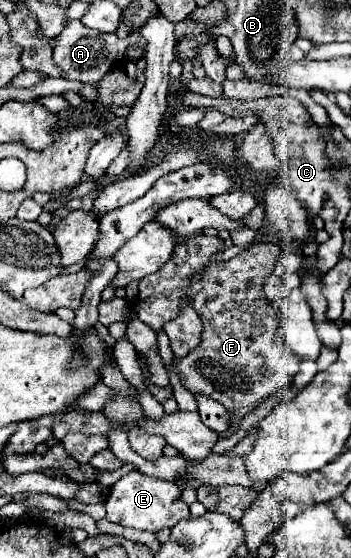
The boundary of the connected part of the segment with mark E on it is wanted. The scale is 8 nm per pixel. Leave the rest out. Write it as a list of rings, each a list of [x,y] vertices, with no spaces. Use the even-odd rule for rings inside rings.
[[[131,471],[129,475],[121,477],[105,503],[106,519],[111,523],[119,523],[125,527],[133,527],[133,529],[143,529],[143,531],[161,531],[163,527],[175,527],[175,523],[179,523],[181,519],[187,519],[189,513],[189,505],[181,499],[181,489],[177,483],[163,481],[163,479],[155,479],[155,477],[147,477],[141,475],[139,471]]]

